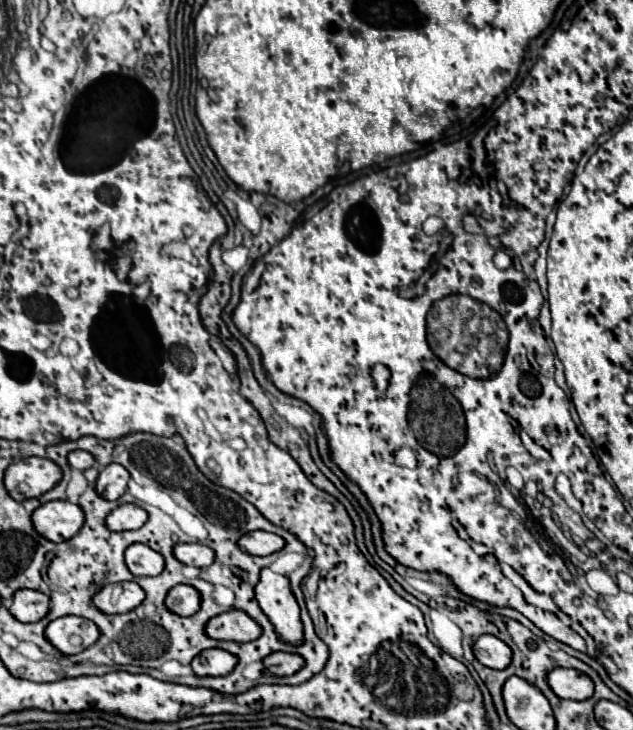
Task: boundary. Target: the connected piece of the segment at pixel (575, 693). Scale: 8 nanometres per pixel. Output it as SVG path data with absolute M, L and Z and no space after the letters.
M556 667L550 671L548 681L550 681L550 687L554 689L554 693L562 699L584 701L584 699L590 699L594 695L592 679L576 669Z

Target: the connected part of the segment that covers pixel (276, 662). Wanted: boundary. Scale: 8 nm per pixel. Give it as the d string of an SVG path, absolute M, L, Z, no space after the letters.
M286 651L272 653L270 657L264 659L264 667L268 671L272 671L274 675L294 675L304 665L306 665L306 661L304 661L302 655L298 655L298 653L286 653Z

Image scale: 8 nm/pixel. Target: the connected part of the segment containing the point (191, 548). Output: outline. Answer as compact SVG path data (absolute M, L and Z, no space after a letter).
M180 543L174 547L174 557L178 557L178 561L184 565L206 569L214 563L216 553L208 545L202 545L202 543L188 543L188 545Z

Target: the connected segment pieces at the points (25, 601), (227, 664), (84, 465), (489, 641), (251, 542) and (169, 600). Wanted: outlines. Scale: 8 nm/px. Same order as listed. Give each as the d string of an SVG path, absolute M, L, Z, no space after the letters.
M20 589L14 595L14 605L10 607L10 613L22 621L22 623L34 623L46 617L50 611L50 597L34 591L34 589Z
M206 649L194 657L190 667L196 675L228 675L238 663L238 657L224 649Z
M72 451L70 455L68 455L68 461L70 461L70 465L74 467L74 469L90 469L92 465L96 465L96 459L94 459L94 455L92 453L88 453L88 451Z
M482 635L472 645L476 659L490 669L506 669L512 661L512 649L494 635Z
M252 531L242 535L242 539L238 541L238 545L242 549L246 549L252 555L270 555L276 551L282 551L286 541L276 535L276 533L268 533L268 531Z
M176 585L166 597L166 607L178 615L194 615L200 609L202 595L192 585Z

